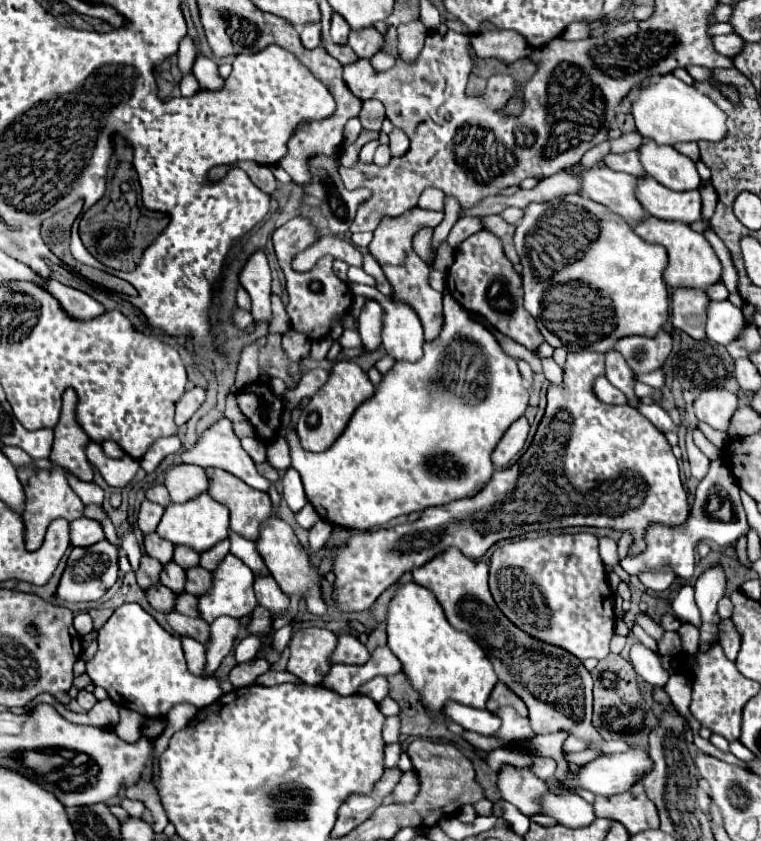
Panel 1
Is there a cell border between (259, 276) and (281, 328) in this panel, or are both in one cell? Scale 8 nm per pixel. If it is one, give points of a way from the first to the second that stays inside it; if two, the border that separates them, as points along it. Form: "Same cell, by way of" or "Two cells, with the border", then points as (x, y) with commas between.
Two cells, with the border (268, 324), (271, 323), (271, 320), (273, 319), (271, 302), (272, 292)

